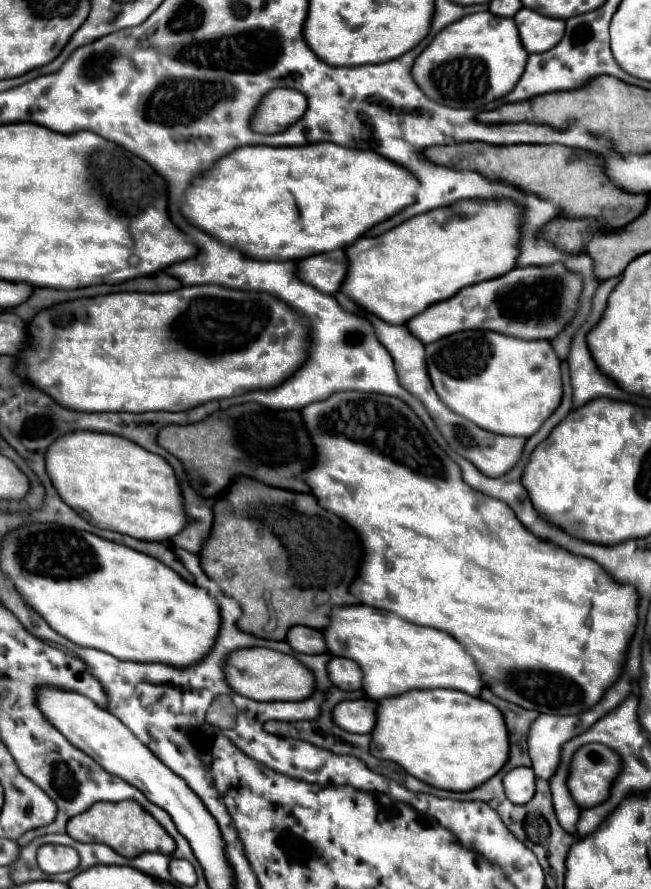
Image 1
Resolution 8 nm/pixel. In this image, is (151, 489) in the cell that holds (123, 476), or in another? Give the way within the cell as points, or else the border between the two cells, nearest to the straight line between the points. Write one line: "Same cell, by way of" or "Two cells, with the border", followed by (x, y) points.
Same cell, by way of (139, 485)

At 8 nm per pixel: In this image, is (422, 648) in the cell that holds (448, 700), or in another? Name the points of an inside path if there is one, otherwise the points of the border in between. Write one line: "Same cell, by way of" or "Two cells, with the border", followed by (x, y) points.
Two cells, with the border (376, 701), (386, 697), (401, 695), (412, 689), (444, 688), (463, 691), (474, 697), (479, 696)

